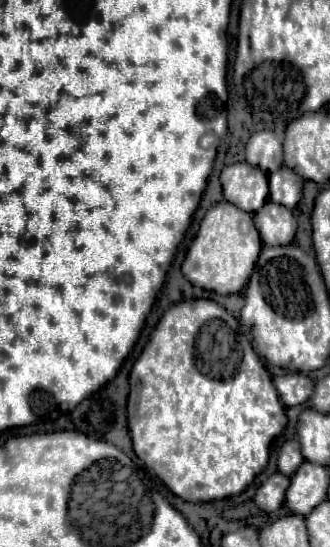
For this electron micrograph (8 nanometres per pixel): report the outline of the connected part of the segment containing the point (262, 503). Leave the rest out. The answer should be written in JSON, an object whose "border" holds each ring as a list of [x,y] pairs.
{"border":[[[275,473],[271,475],[259,489],[255,495],[255,503],[259,509],[263,511],[277,511],[283,505],[285,499],[285,489],[289,487],[289,477],[285,477],[283,473]]]}

